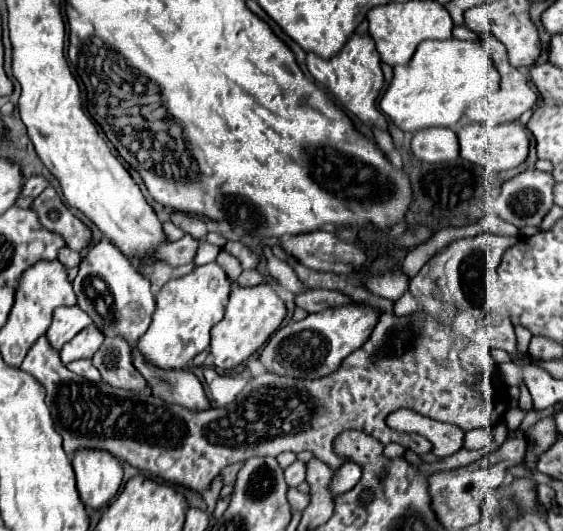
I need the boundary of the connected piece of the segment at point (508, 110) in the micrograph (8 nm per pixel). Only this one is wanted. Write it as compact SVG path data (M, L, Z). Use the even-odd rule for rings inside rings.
M502 45L502 51L490 51L490 53L492 53L492 57L494 57L494 63L496 63L498 73L502 75L500 91L498 91L498 93L490 93L490 95L486 95L486 97L482 97L482 99L470 103L470 105L466 107L462 117L467 118L469 121L475 121L469 123L482 123L482 125L486 125L486 127L492 129L492 127L496 127L496 125L504 125L506 121L516 121L524 111L532 109L532 107L538 103L540 95L538 95L538 91L536 91L534 87L530 87L530 81L526 79L526 75L524 75L520 69L508 65L504 45Z

